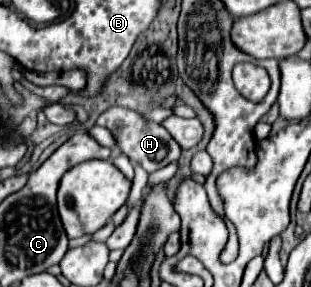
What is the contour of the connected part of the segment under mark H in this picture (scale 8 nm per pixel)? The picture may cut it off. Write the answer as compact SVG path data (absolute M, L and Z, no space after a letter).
M110 107L106 109L98 119L96 123L100 127L106 127L114 139L116 139L116 147L134 163L138 163L142 169L146 169L148 173L152 171L158 171L162 167L166 167L168 163L174 163L180 159L180 145L172 139L172 135L160 125L160 123L154 123L150 119L146 119L142 113L138 111L132 111L132 109L126 109L126 107Z

